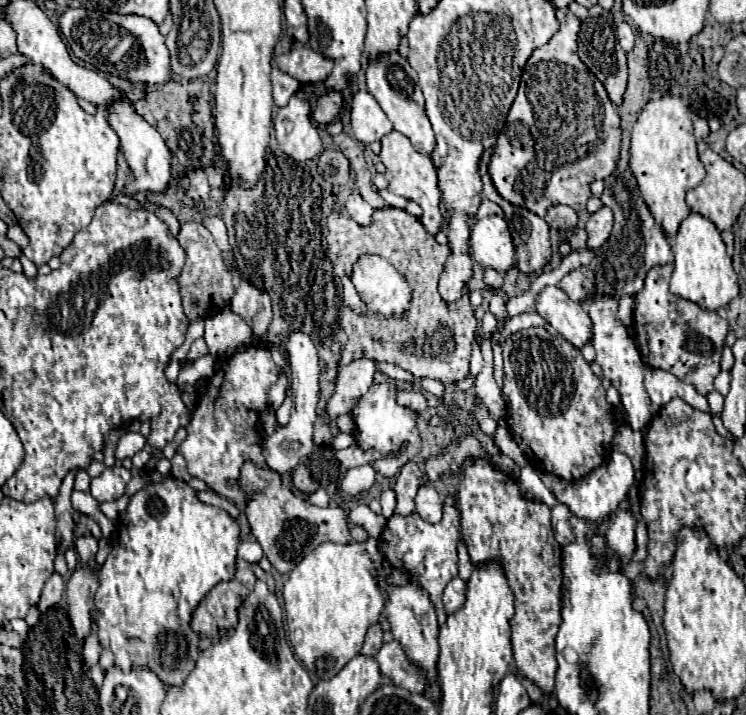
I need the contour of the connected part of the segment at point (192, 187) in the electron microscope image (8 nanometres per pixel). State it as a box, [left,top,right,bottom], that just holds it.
[180,170,210,202]

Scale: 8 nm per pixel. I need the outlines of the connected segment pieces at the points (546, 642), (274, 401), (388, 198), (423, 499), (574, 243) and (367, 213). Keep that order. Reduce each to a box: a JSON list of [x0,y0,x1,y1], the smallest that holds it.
[[458,460,562,694],[268,374,289,410],[380,190,408,208],[416,484,442,524],[569,228,587,250],[346,192,374,226]]

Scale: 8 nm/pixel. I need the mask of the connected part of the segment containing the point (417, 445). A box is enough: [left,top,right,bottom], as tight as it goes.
[350,380,422,478]

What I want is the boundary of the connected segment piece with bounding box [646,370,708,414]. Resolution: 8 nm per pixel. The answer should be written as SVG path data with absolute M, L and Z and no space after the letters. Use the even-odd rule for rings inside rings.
M650 370L646 374L646 390L652 400L652 414L664 408L672 398L684 398L684 402L688 402L692 408L708 412L706 396L698 394L690 384L680 382L676 376L664 370Z

